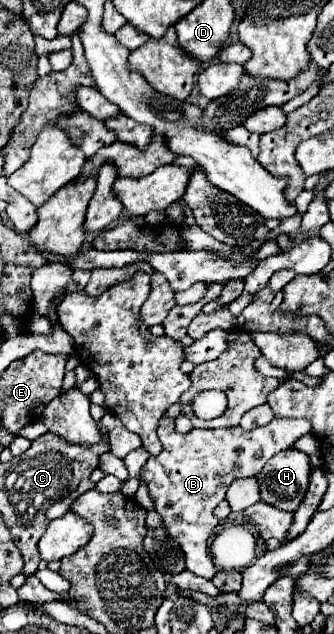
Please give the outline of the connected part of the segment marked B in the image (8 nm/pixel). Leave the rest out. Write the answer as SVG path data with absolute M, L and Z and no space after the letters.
M161 417L157 433L163 443L163 451L147 459L141 469L141 477L147 481L155 511L163 517L167 537L181 547L185 553L185 565L191 573L207 579L213 579L217 573L209 557L209 539L219 525L213 509L225 499L229 485L237 479L257 475L271 455L289 449L309 431L311 423L307 419L273 419L271 423L251 431L233 427L191 429L189 433L179 433L169 417Z

